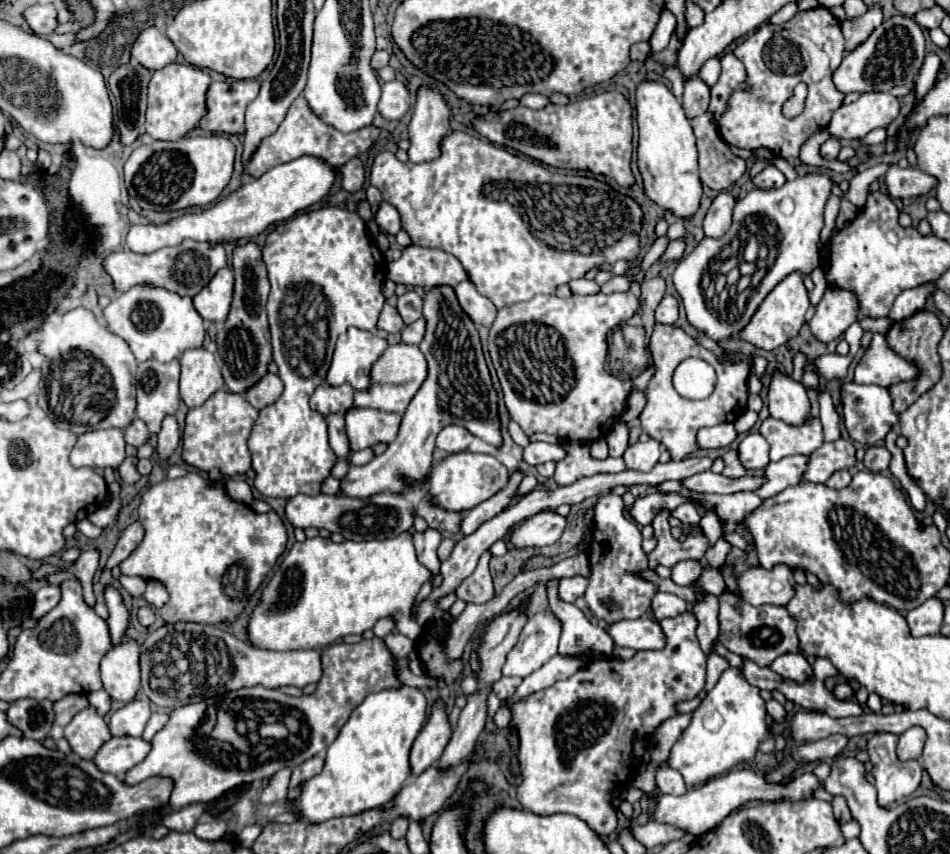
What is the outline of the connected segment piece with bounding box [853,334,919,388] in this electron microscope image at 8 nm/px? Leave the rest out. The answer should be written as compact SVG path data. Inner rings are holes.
M873 334L871 346L865 352L865 356L861 358L861 362L857 364L855 372L857 374L853 374L853 376L857 376L857 378L853 378L853 380L857 380L859 384L877 384L877 386L883 386L883 388L887 388L887 386L891 386L895 382L901 382L901 380L911 380L911 378L915 378L919 374L919 370L913 364L909 364L907 360L899 358L893 350L889 350L887 340L885 340L883 334Z

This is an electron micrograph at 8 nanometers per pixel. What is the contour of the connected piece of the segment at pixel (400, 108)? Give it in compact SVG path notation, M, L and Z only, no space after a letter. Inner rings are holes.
M391 80L383 84L379 114L389 122L399 122L411 108L411 94L407 86L399 80Z

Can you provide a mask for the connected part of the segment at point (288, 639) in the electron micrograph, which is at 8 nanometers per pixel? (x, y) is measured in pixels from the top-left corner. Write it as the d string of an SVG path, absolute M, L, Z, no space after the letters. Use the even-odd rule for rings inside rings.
M403 532L387 540L371 542L341 542L335 544L327 538L315 536L305 542L295 542L289 554L283 558L273 578L259 596L257 606L247 620L247 642L255 648L265 650L297 650L297 648L323 648L347 634L363 634L373 628L377 620L385 616L395 616L399 622L399 632L411 640L417 640L423 632L415 620L411 620L411 606L423 582L431 578L431 572L417 560L413 538Z

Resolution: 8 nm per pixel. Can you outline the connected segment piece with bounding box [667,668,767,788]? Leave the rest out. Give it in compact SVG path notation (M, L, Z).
M727 668L719 676L713 690L709 690L701 704L695 708L689 726L673 744L667 764L681 772L687 788L727 774L733 766L755 758L757 746L767 734L765 716L767 712L761 690L747 684L739 668Z

